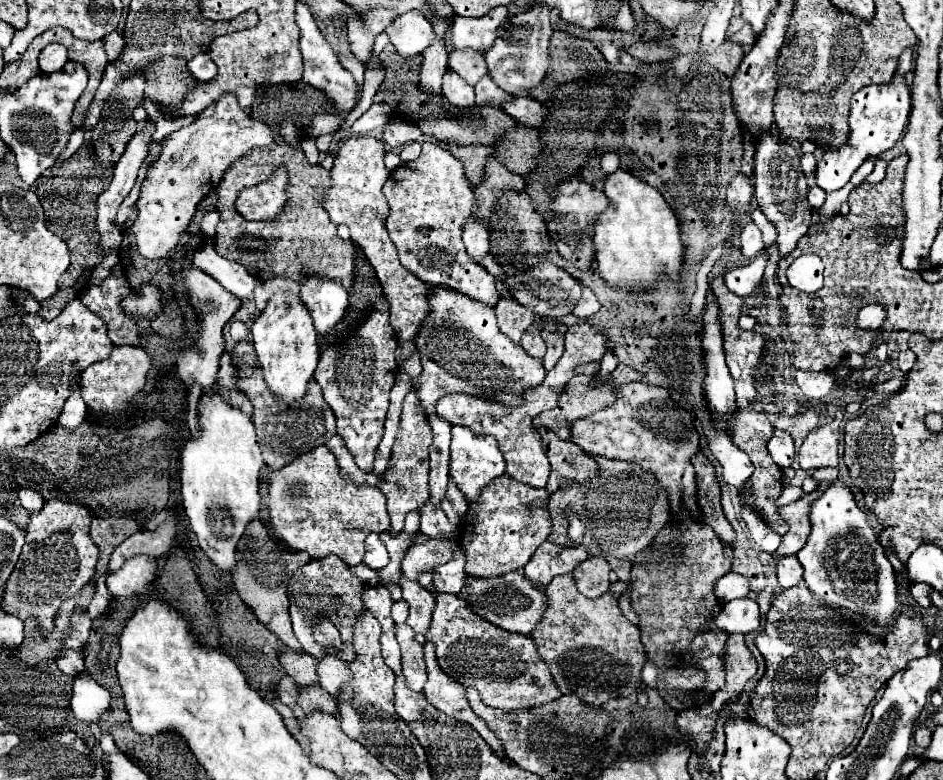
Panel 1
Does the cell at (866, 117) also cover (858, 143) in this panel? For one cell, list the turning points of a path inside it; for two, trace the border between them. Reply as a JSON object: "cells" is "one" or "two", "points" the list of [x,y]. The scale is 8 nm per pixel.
{"cells":"one","points":[[864,130]]}

